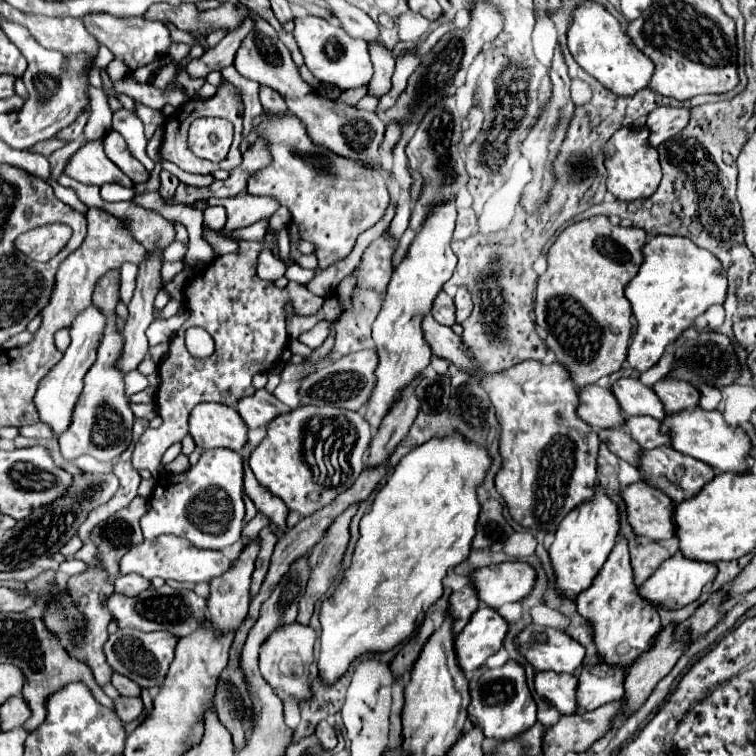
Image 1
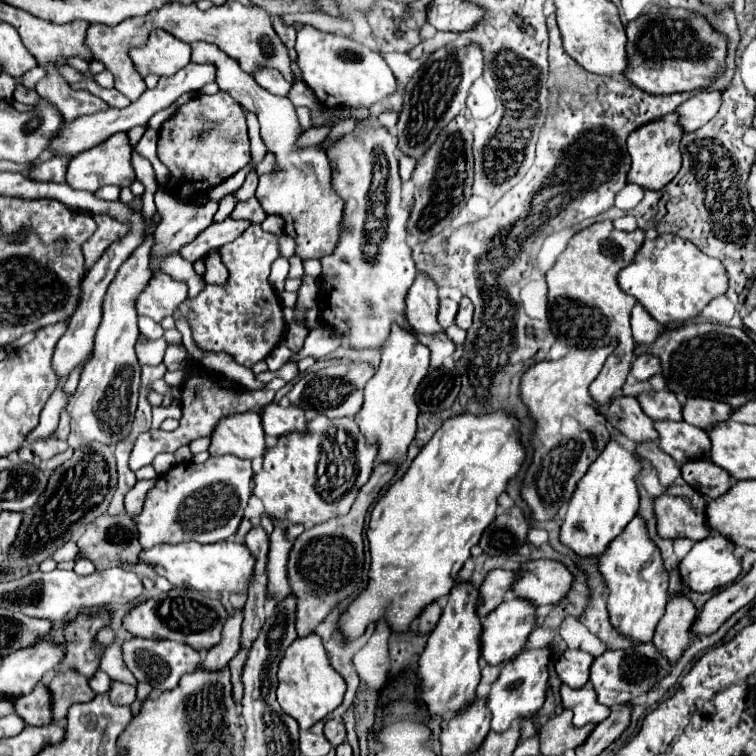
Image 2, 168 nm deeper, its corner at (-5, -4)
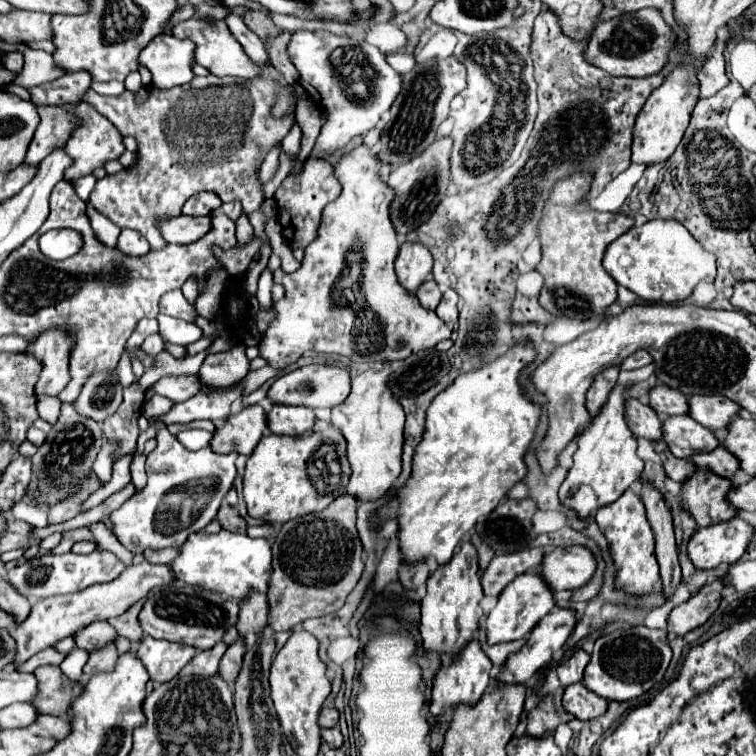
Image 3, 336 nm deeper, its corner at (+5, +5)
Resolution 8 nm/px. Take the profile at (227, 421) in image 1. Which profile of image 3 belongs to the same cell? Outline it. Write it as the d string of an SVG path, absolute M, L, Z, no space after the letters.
M260 405L244 407L240 413L230 415L214 433L210 447L218 453L242 453L252 455L258 441L266 431L266 411Z

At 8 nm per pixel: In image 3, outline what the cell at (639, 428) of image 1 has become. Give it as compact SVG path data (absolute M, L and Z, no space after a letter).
M690 415L668 417L664 421L664 443L668 443L670 451L680 459L690 459L696 453L714 451L720 441L708 427L694 421Z

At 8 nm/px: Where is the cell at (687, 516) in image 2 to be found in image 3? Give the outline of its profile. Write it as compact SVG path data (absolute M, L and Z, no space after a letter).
M698 469L698 475L692 475L686 483L684 483L684 493L682 493L682 503L684 507L690 511L690 515L694 515L698 527L710 527L714 523L720 521L728 521L734 515L738 515L738 511L728 503L728 493L734 489L730 479L724 479L708 469Z

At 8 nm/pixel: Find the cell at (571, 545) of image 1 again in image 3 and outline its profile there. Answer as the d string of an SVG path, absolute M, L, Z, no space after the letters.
M616 385L610 393L610 399L602 407L602 411L594 417L592 427L580 437L578 451L574 453L574 465L568 471L560 487L560 499L564 505L572 507L582 519L594 515L598 507L606 503L614 503L634 481L640 479L644 461L636 455L638 441L628 429L624 417L626 391L630 385Z

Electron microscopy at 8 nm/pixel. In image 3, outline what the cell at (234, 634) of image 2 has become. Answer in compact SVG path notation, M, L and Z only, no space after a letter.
M218 643L216 647L212 647L210 651L198 651L198 655L194 655L194 659L188 663L188 667L182 671L184 673L192 673L192 675L204 675L204 677L212 677L218 673L218 663L222 659L226 651L224 643Z

